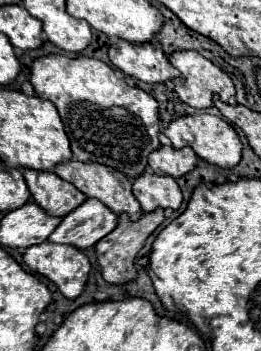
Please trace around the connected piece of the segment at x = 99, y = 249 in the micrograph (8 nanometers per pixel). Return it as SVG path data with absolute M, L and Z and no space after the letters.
M155 209L151 213L145 213L139 221L131 221L127 215L119 215L119 225L107 235L103 237L97 245L95 245L95 253L97 253L97 261L99 261L99 267L101 267L101 273L103 273L103 279L107 283L113 283L113 285L123 285L123 283L129 283L137 277L137 271L135 271L135 255L139 253L139 249L145 245L147 237L163 223L163 211L161 209Z

